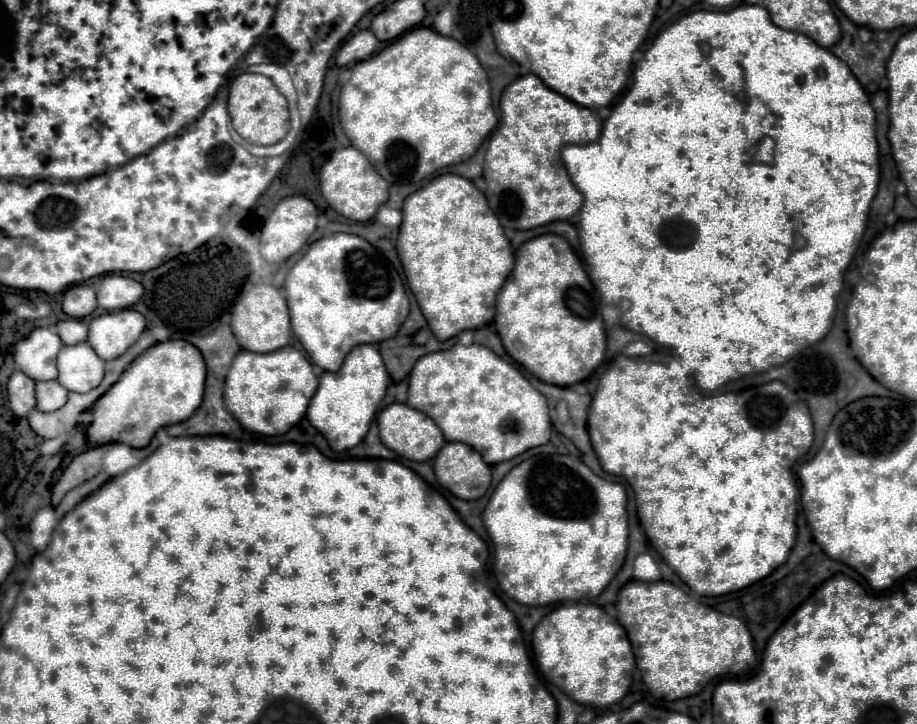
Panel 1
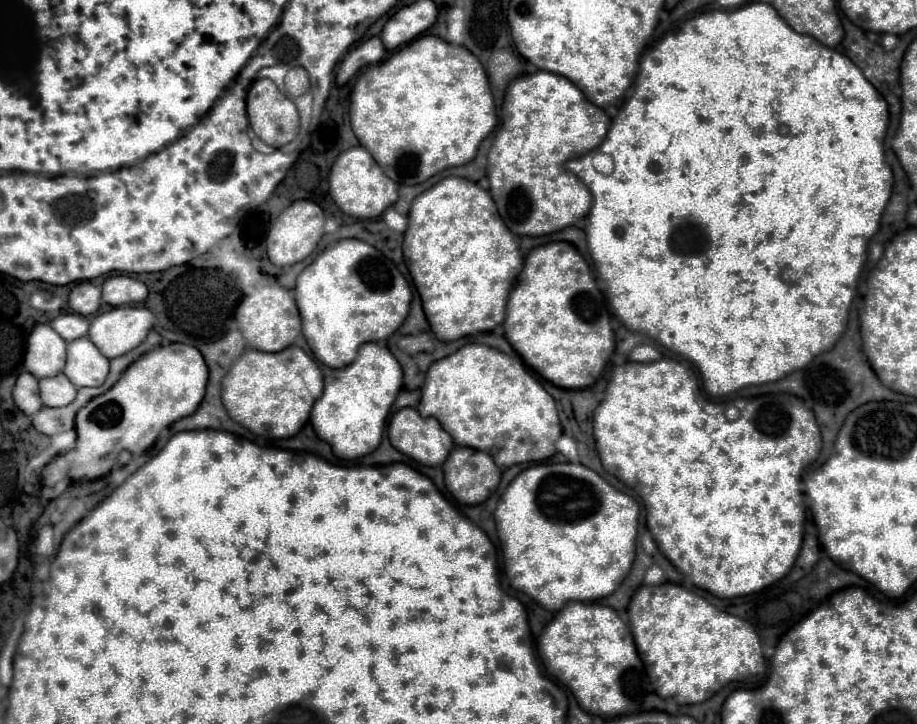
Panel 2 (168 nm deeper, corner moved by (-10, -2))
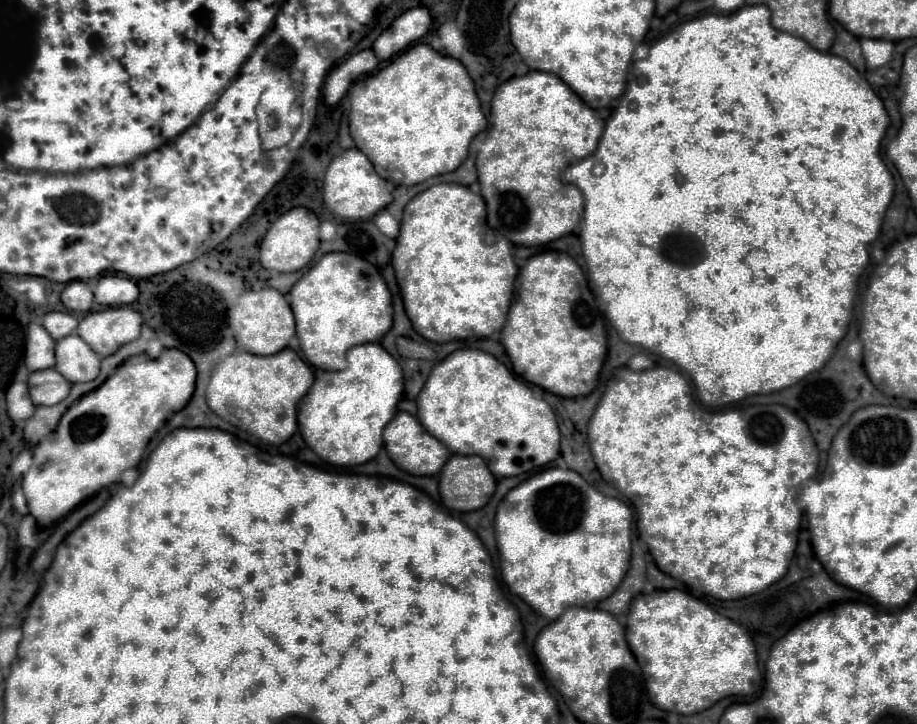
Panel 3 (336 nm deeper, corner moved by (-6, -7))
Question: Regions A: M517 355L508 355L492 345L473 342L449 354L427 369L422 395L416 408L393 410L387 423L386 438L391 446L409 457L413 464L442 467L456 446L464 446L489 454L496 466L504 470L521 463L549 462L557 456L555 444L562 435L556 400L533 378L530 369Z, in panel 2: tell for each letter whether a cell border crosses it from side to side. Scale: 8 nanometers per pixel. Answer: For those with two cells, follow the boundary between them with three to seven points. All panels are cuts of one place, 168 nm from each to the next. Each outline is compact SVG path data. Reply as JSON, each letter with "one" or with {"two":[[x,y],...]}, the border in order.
{"A":{"two":[[416,408],[423,416],[434,417],[456,445]]}}

